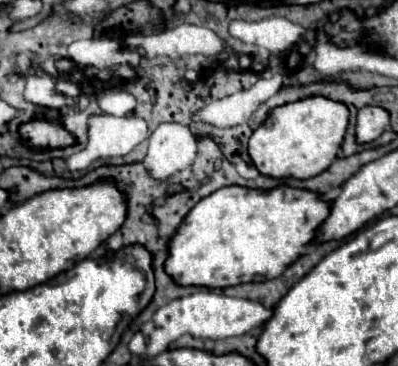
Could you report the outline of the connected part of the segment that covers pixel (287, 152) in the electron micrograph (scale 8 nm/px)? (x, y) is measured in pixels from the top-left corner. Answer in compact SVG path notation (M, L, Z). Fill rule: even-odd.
M307 98L301 102L285 104L269 114L263 126L259 126L253 136L249 138L249 156L253 166L271 178L299 178L299 180L309 180L321 172L325 172L331 162L337 158L337 150L341 148L345 128L349 120L349 110L347 106L341 106L339 102L333 102L329 98Z

